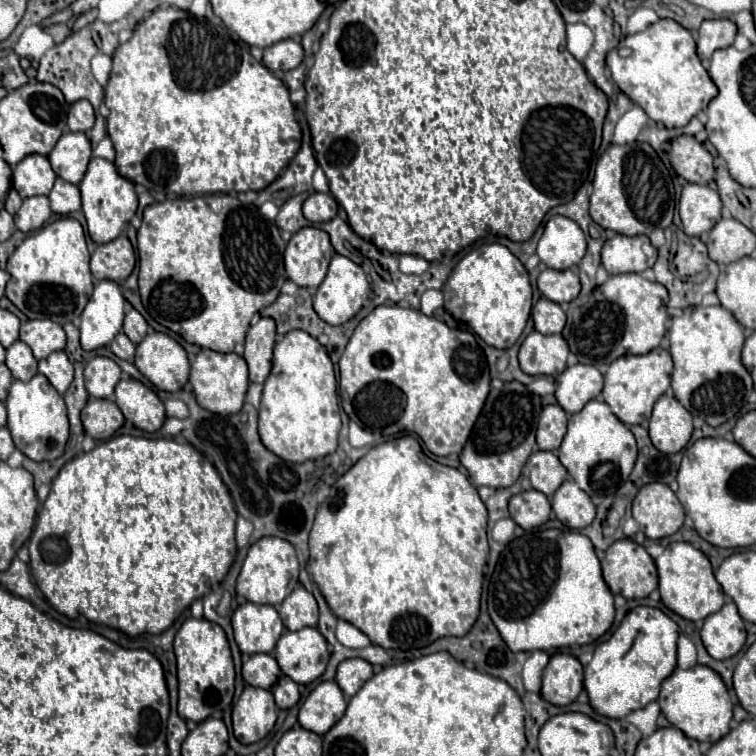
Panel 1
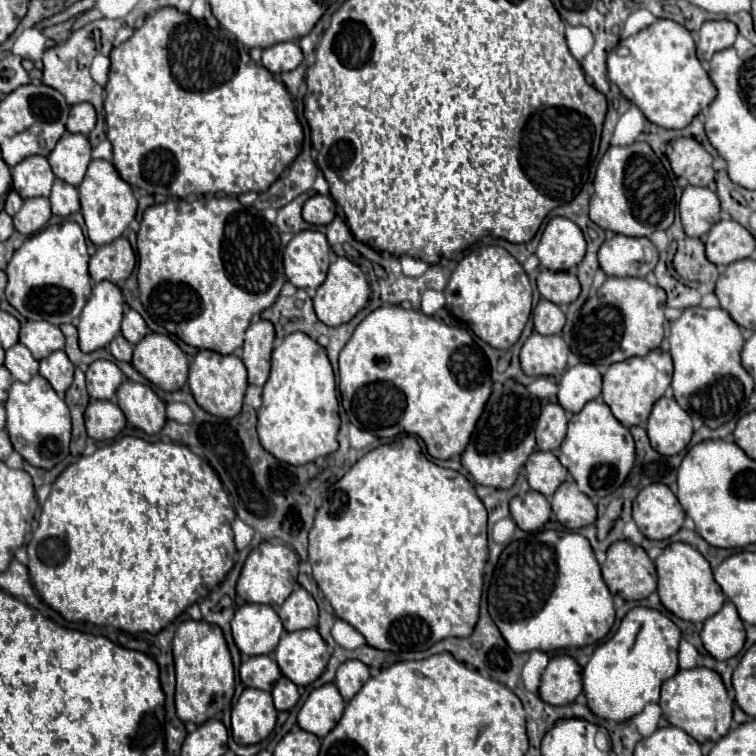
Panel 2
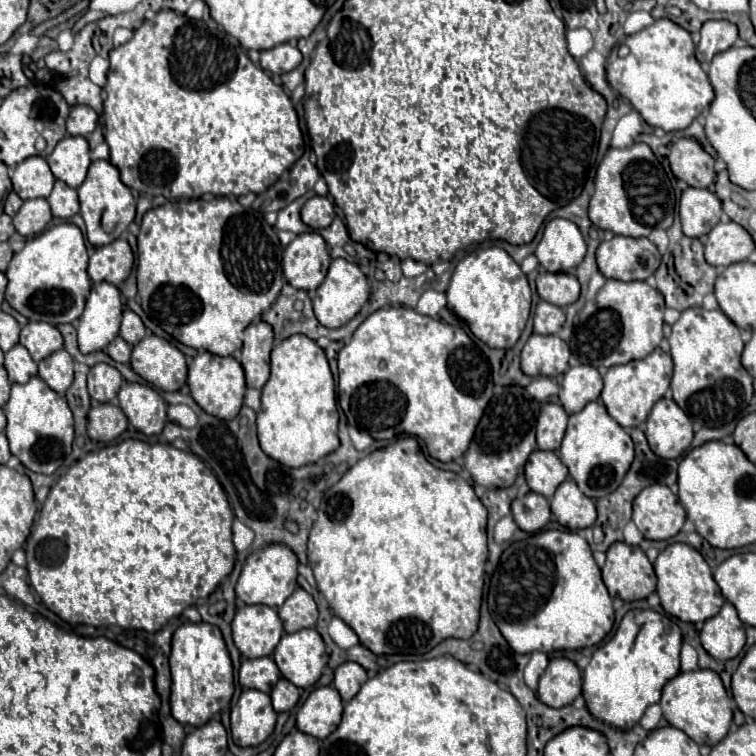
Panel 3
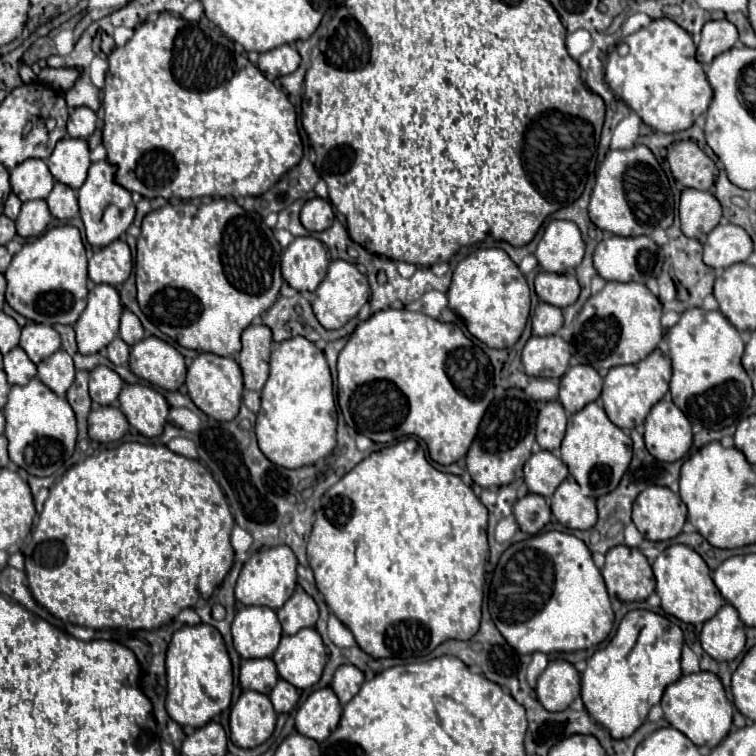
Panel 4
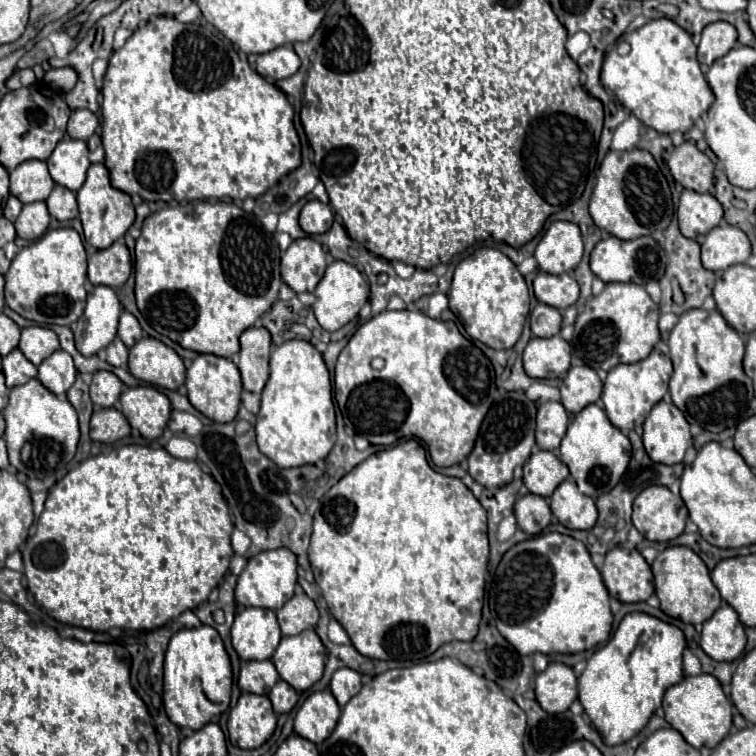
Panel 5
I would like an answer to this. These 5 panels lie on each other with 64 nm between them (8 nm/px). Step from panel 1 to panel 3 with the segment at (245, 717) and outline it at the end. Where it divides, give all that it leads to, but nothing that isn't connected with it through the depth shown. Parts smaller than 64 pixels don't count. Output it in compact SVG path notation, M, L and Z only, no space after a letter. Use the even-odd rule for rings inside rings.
M242 690L230 718L232 740L238 746L262 744L276 726L276 712L272 708L270 696L260 690Z

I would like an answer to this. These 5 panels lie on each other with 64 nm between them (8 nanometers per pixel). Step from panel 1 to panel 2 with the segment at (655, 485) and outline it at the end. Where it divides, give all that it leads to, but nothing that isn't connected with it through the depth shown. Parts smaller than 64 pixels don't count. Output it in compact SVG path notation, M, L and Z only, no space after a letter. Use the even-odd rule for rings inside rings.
M650 484L640 490L632 504L632 518L650 540L664 540L676 534L684 522L684 508L666 484Z

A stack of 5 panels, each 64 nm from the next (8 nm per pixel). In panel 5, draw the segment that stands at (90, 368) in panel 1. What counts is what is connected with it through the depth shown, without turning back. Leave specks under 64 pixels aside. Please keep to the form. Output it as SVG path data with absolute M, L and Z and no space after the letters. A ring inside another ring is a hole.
M98 370L92 376L90 384L90 398L100 408L112 408L122 392L122 382L114 372Z

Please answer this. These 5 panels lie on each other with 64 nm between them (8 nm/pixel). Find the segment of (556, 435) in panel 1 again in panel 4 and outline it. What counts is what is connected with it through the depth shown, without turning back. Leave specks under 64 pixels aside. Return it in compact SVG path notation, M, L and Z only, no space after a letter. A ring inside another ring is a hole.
M546 402L538 412L536 440L544 450L556 450L566 432L567 417L560 402Z

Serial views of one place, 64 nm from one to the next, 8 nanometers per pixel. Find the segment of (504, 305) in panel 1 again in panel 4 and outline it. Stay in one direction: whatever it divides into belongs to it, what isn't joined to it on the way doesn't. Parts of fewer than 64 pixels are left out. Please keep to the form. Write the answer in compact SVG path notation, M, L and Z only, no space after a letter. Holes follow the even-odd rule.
M480 248L458 262L450 288L448 308L464 318L472 336L490 348L512 348L530 314L530 288L524 274L500 248Z

